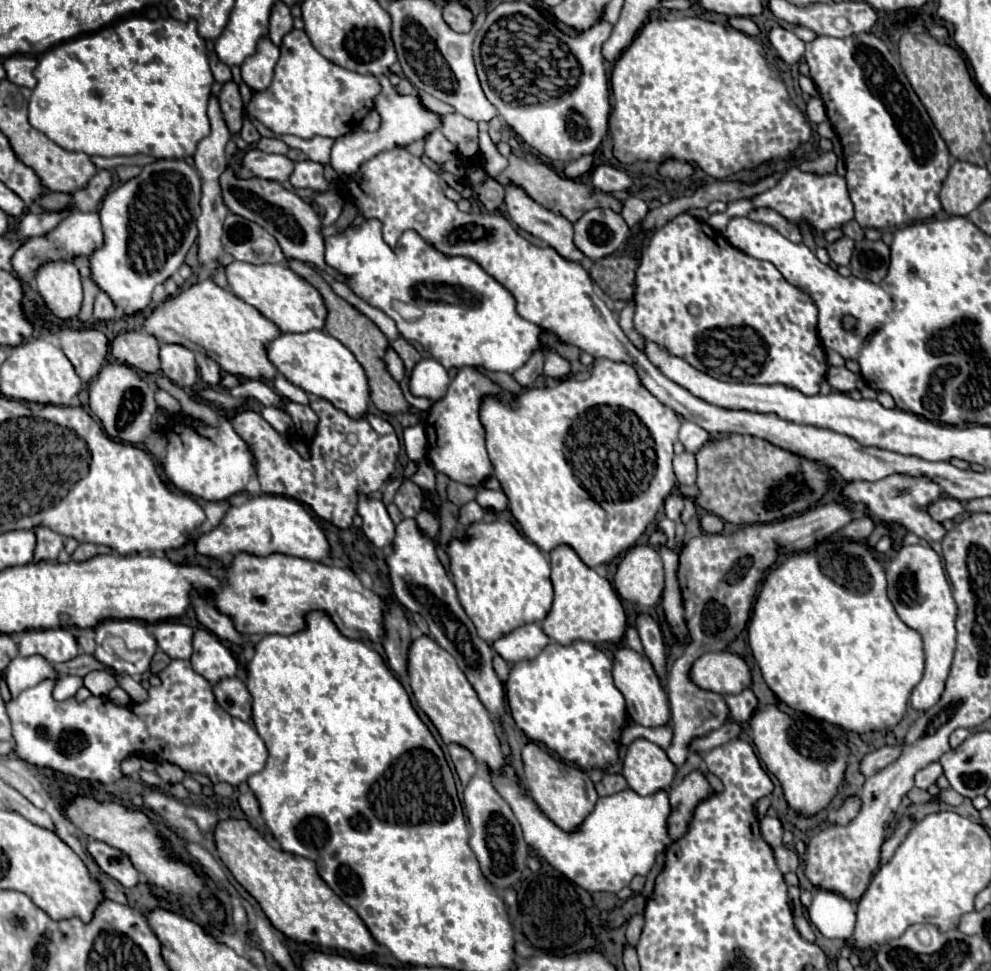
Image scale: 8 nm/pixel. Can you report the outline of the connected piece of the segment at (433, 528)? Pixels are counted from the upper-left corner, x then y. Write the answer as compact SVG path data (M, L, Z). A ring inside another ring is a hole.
M421 511L421 513L417 515L417 523L419 523L419 527L421 527L425 533L429 533L433 539L437 537L437 533L439 533L439 521L437 521L431 513Z

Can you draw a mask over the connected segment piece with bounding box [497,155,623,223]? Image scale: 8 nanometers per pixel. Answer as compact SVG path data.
M515 155L509 157L509 167L501 175L497 175L497 181L501 185L511 181L511 183L523 187L537 203L541 203L545 209L569 219L571 223L575 223L585 211L595 209L595 207L609 207L615 213L621 213L621 207L623 207L623 203L619 199L615 199L615 197L611 197L607 193L595 193L593 187L589 187L589 185L585 185L585 183L581 183L577 179L563 177L553 167L549 167L545 163L529 163L525 159L521 159L521 157L515 157Z

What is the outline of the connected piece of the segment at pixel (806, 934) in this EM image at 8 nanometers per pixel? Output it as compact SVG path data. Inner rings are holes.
M795 917L795 927L799 931L799 935L807 941L815 941L815 935L813 935L813 929L811 929L811 923L805 919L805 917Z

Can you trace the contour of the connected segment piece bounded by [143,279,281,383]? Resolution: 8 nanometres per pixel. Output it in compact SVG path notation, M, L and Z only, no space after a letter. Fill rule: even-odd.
M209 279L195 283L153 309L151 317L143 323L143 329L163 343L177 343L191 351L203 351L217 361L225 373L267 383L273 383L277 377L277 367L267 357L269 341L275 341L281 335L277 325L267 317L261 317L253 305L241 301L237 295L221 289Z

